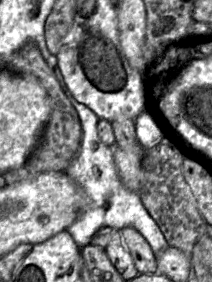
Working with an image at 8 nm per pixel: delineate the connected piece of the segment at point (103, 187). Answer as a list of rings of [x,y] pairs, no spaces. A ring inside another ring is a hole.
[[[56,66],[56,68],[53,68],[53,70],[62,87],[62,90],[69,98],[71,104],[76,109],[83,130],[83,139],[80,152],[69,165],[69,167],[66,170],[66,173],[72,181],[74,181],[76,184],[78,184],[85,190],[90,200],[90,207],[72,225],[68,227],[67,231],[71,234],[76,244],[79,247],[83,247],[91,242],[94,233],[102,227],[107,226],[119,231],[121,231],[125,227],[133,227],[137,231],[139,231],[148,241],[154,254],[156,255],[157,261],[157,256],[159,256],[168,247],[168,244],[162,231],[160,230],[158,224],[155,222],[155,220],[151,217],[151,215],[144,207],[140,194],[138,192],[130,191],[122,184],[114,163],[113,158],[114,146],[107,146],[103,144],[98,137],[97,124],[100,118],[93,112],[93,110],[91,110],[86,105],[78,102],[73,97],[72,93],[70,92],[70,90],[68,89],[67,85],[64,82],[60,69]]]

